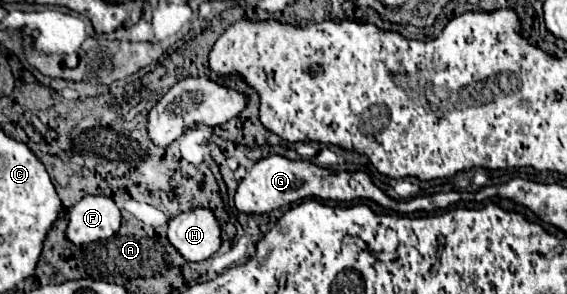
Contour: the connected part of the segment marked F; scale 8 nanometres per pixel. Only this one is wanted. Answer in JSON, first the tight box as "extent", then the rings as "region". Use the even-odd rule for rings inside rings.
{"extent":[66,195,120,245],"region":[[[86,195],[68,213],[66,239],[84,245],[112,237],[120,229],[120,209],[110,197]]]}

